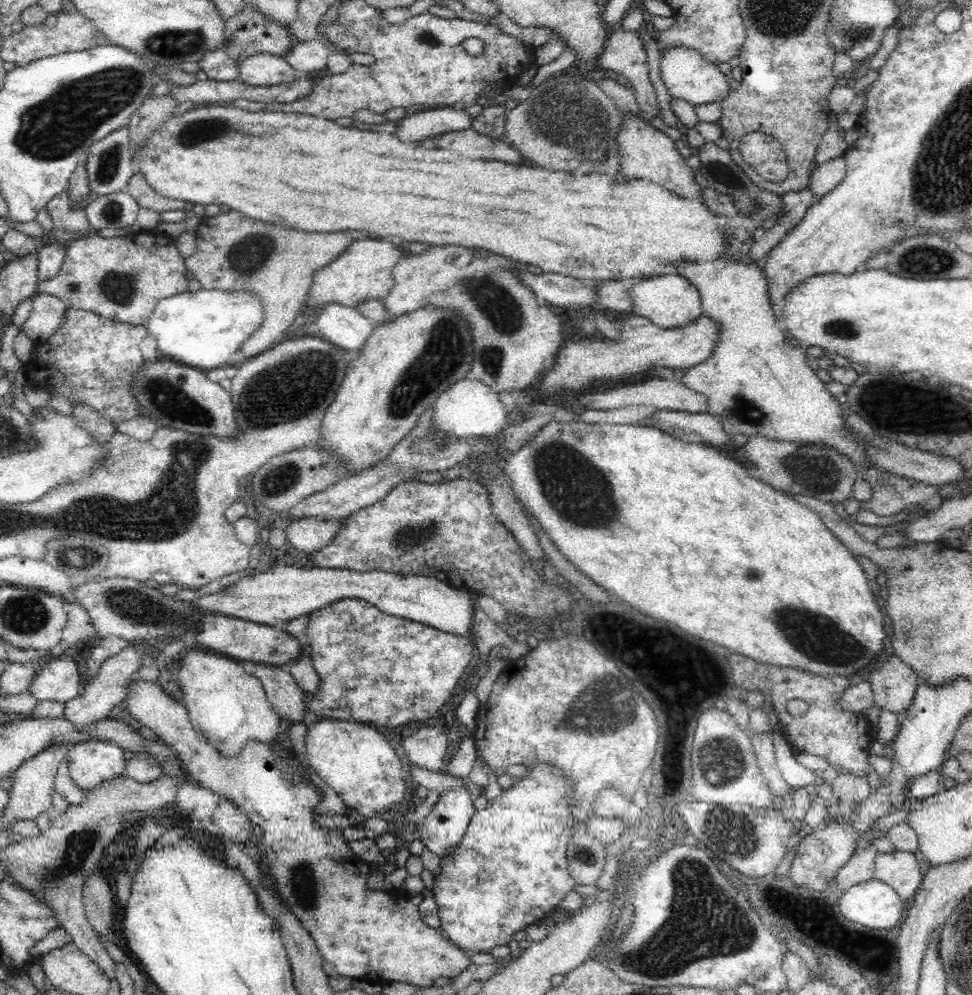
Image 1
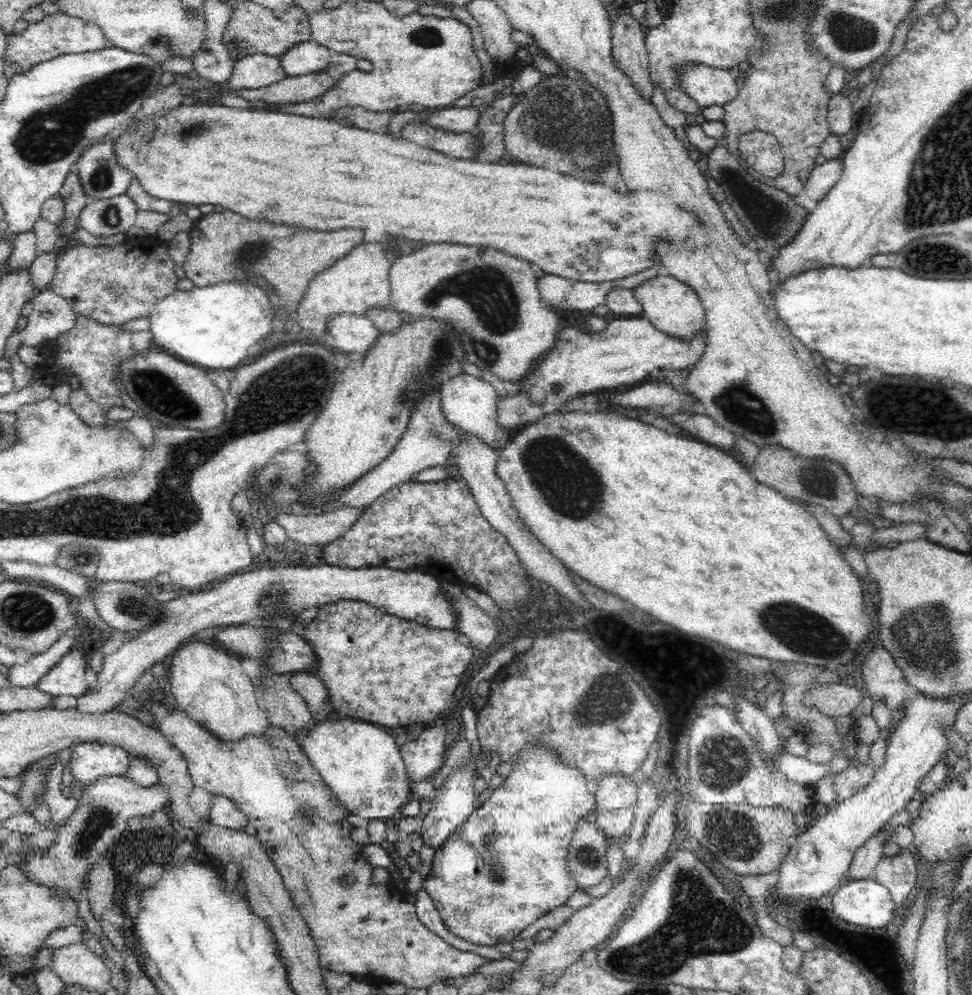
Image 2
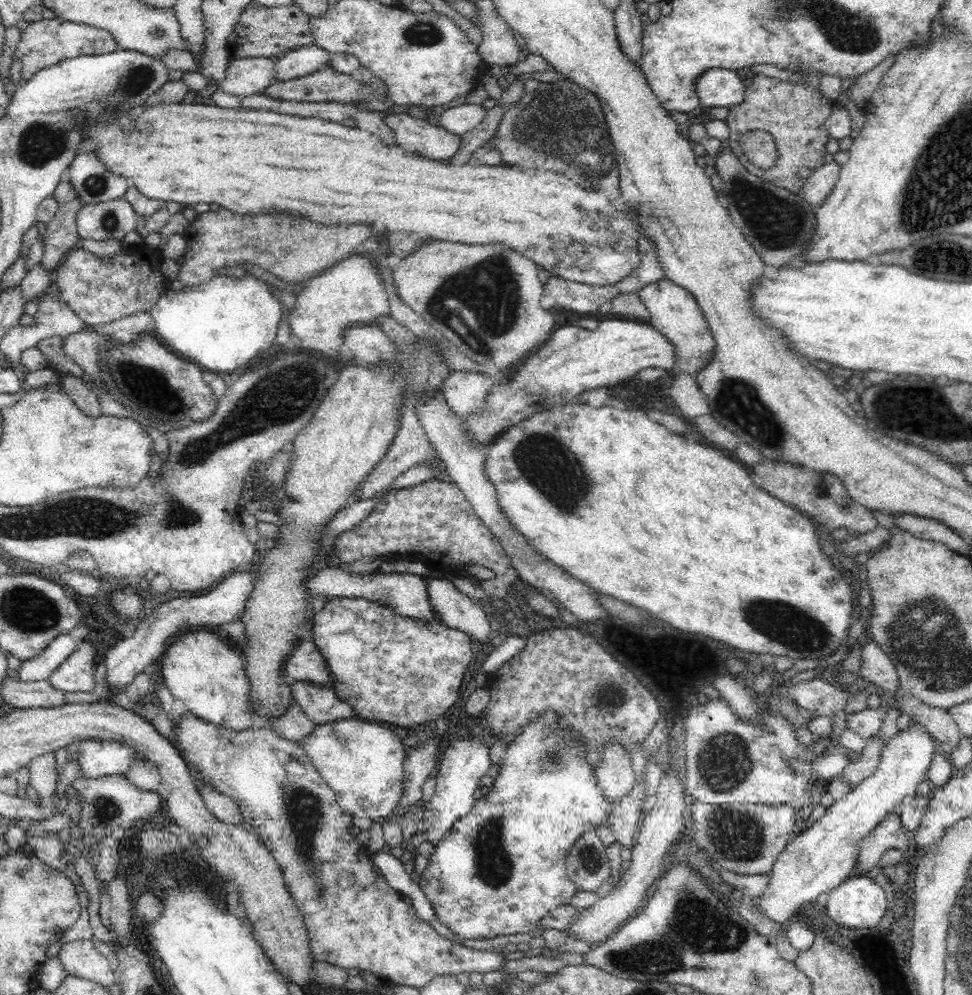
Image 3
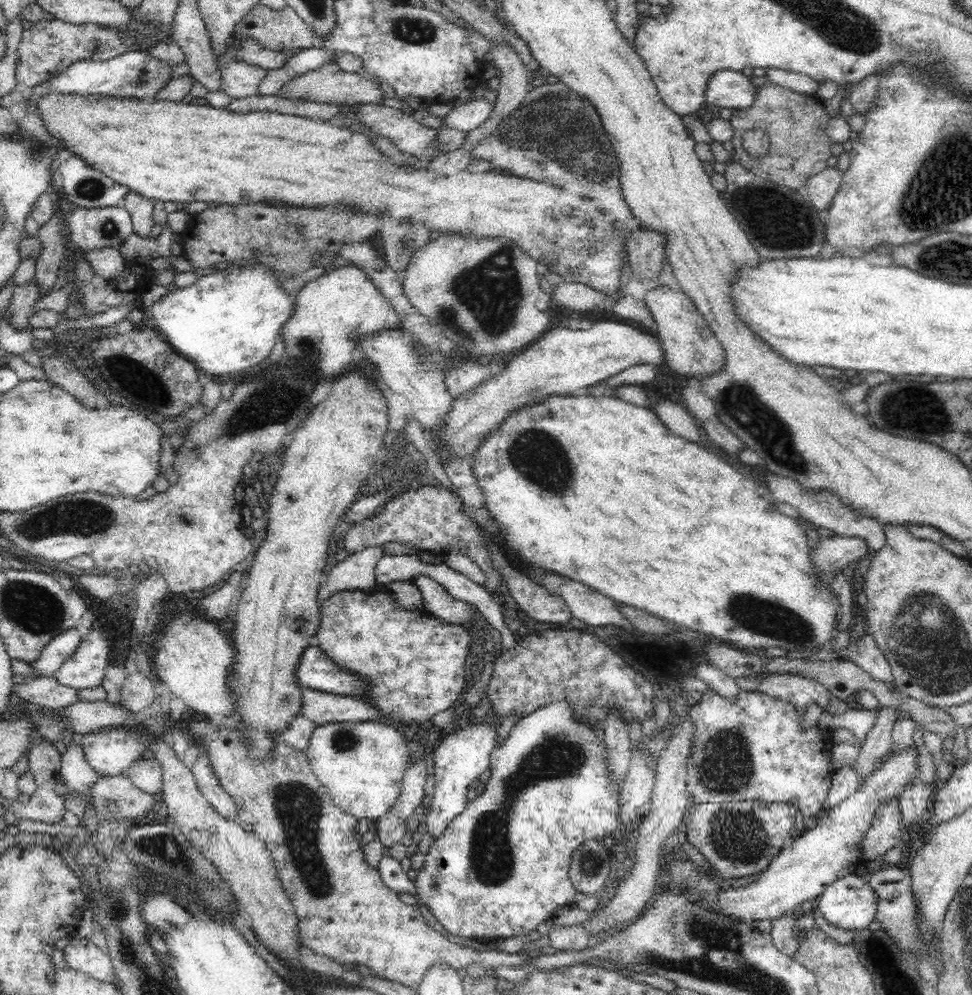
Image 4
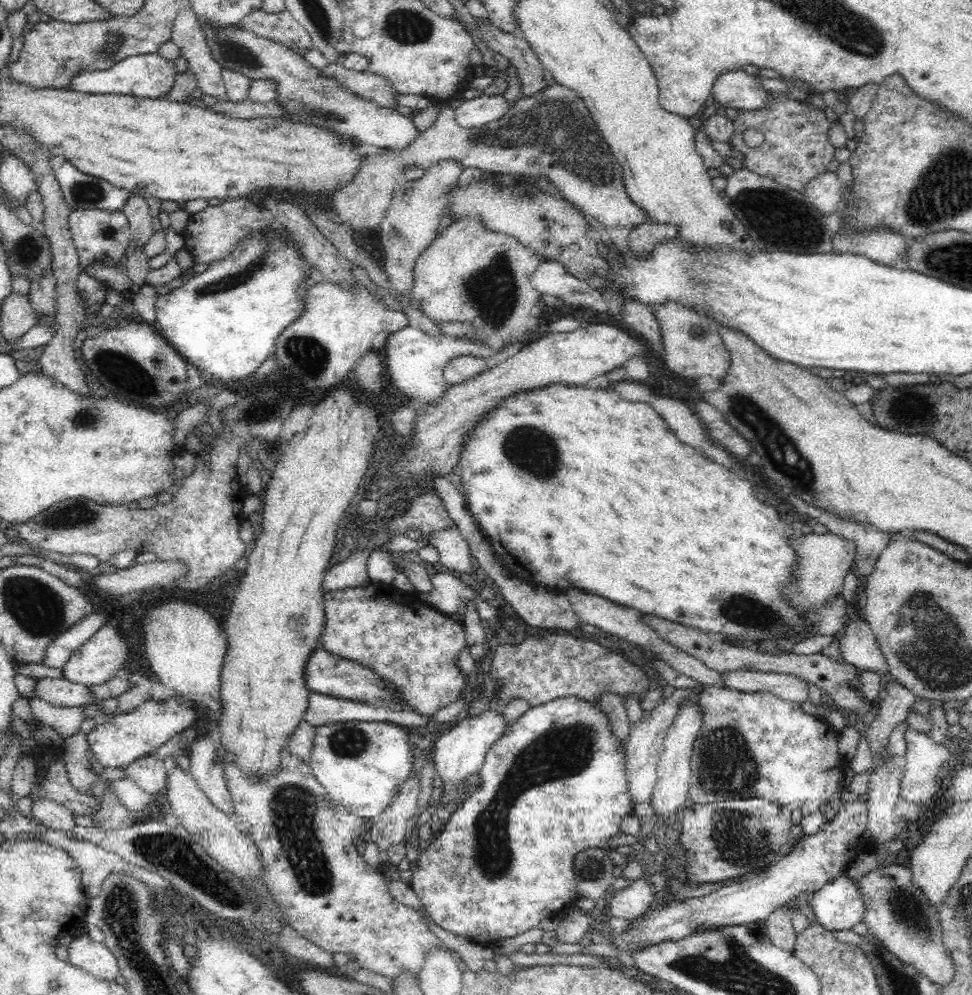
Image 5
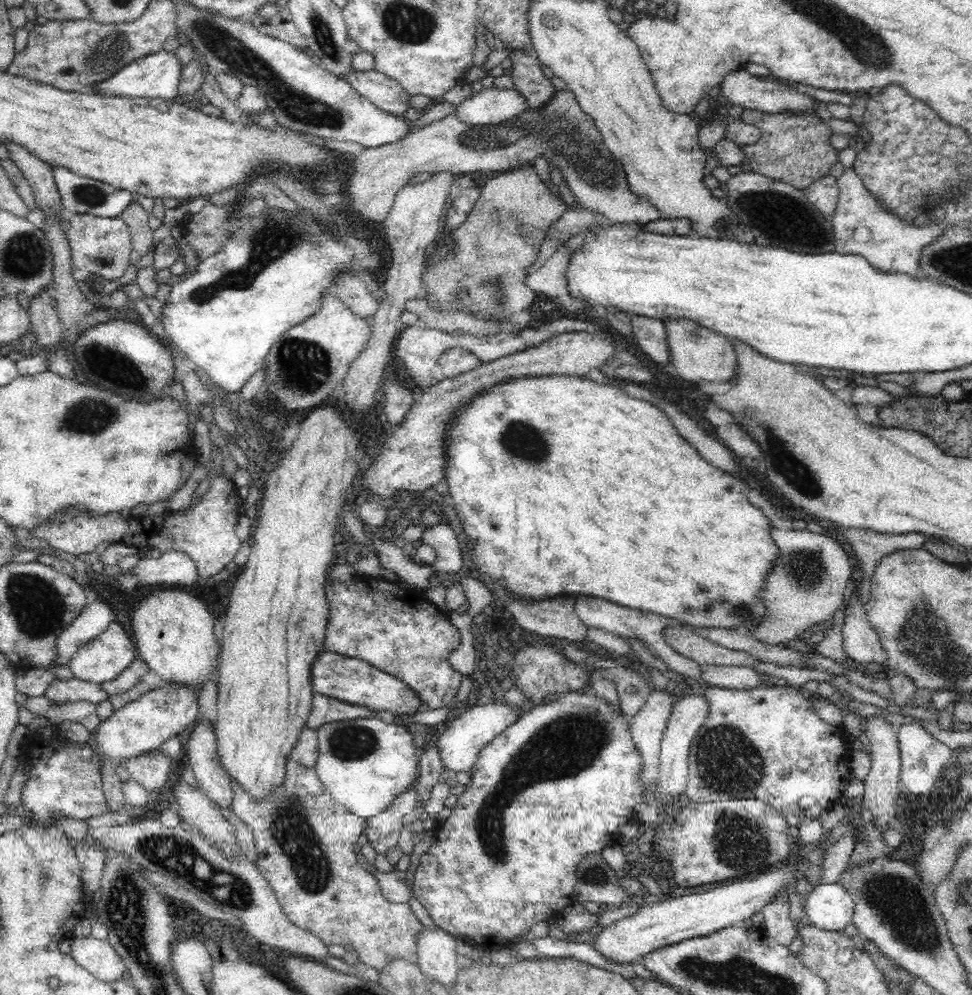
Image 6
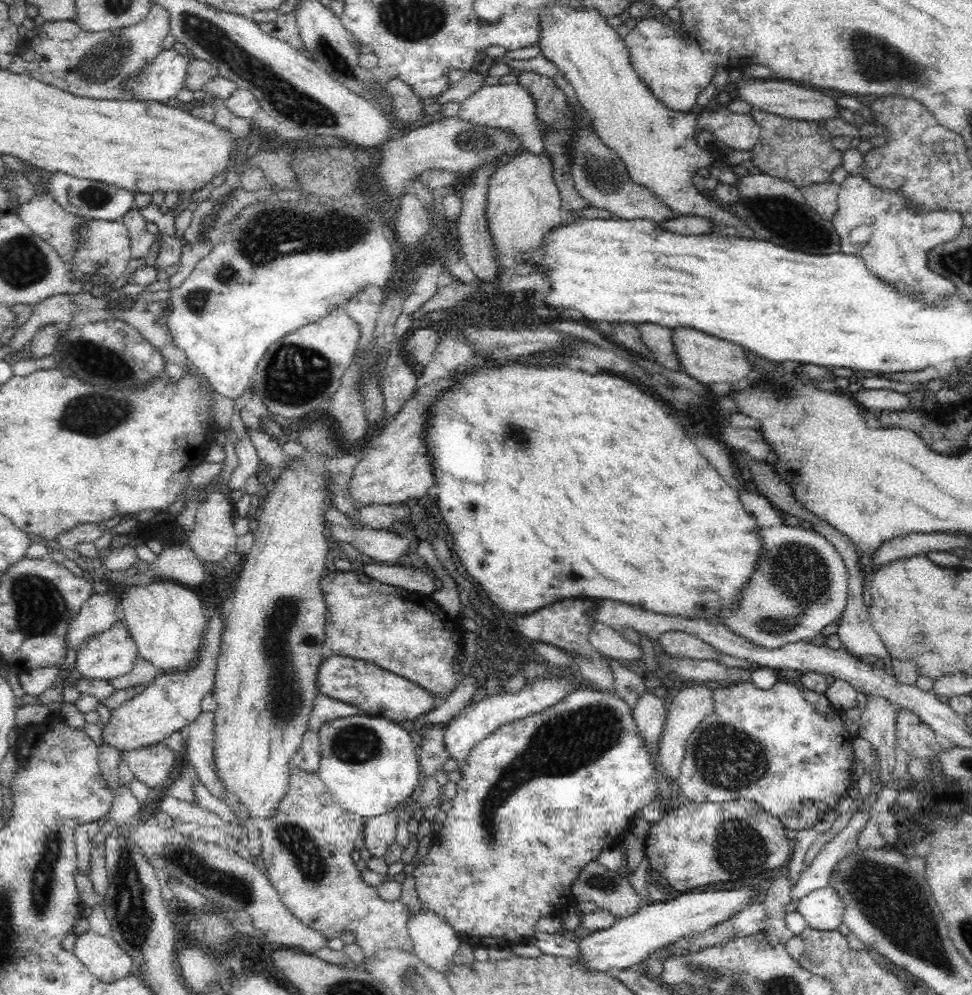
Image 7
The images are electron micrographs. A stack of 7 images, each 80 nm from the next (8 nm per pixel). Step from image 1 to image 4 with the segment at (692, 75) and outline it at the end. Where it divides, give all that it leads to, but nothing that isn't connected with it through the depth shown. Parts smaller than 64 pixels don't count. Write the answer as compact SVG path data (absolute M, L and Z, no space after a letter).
M718 70L708 78L704 103L720 108L748 108L755 101L755 87L741 71Z

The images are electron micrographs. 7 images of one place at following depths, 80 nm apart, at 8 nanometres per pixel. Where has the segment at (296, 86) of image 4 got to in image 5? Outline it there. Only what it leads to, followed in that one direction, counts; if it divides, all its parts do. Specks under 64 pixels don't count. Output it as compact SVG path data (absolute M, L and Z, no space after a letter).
M339 62L328 63L319 69L319 74L332 78L340 85L346 87L350 93L360 95L378 106L396 106L396 93L392 85L374 73L366 71L348 70Z

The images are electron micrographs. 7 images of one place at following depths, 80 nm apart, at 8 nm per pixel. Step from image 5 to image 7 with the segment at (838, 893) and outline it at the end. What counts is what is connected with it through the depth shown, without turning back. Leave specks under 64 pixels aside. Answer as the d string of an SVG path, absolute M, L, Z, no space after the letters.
M832 886L814 890L798 902L808 928L820 931L838 930L844 924L844 911L844 901Z

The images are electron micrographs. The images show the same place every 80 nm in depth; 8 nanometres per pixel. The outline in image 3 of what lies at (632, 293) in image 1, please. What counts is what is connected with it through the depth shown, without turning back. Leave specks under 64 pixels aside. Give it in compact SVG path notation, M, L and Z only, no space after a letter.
M663 277L643 286L638 291L638 296L650 313L651 325L674 345L675 366L686 374L696 375L698 370L704 368L712 358L714 339L704 313L697 305L693 294Z

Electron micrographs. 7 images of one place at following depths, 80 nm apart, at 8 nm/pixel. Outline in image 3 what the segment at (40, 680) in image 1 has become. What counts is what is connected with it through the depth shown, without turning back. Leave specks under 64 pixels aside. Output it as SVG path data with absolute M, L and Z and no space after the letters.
M84 642L50 674L47 683L58 691L92 692L94 690L94 668L98 662L98 648L92 642Z

